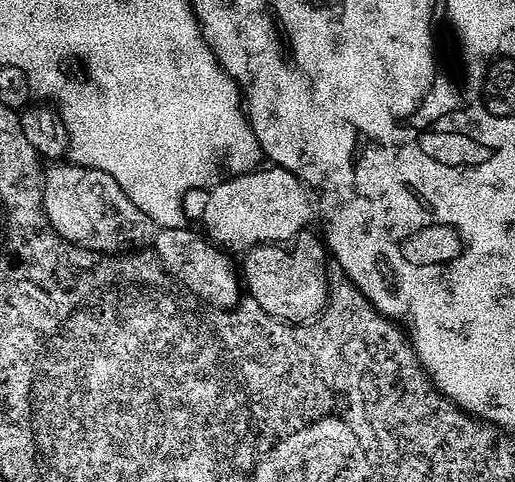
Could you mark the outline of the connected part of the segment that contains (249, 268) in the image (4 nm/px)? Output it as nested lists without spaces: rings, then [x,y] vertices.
[[[303,231],[292,245],[259,244],[249,249],[244,257],[241,275],[246,292],[248,289],[250,300],[257,302],[265,313],[293,325],[320,316],[329,296],[329,285],[327,251],[318,236],[316,239],[309,231]]]

